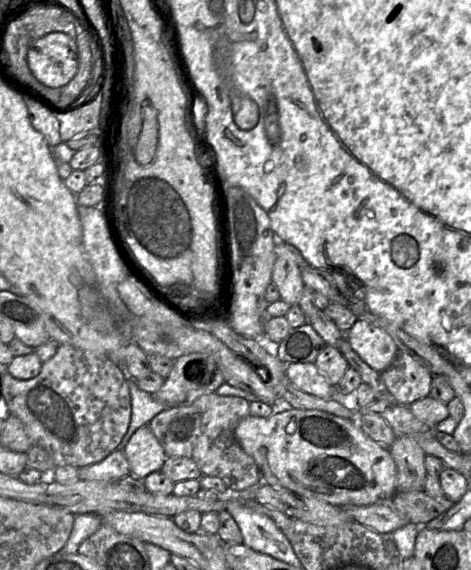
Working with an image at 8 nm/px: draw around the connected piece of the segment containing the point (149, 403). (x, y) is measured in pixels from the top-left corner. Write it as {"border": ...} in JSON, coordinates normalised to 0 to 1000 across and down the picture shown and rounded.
{"border":[[[248,635],[265,665],[272,670],[278,695],[278,739],[251,788],[263,791],[282,760],[297,749],[314,746],[316,740],[355,714],[331,700],[325,691],[299,684],[285,665],[274,661],[270,644],[261,635]]]}

